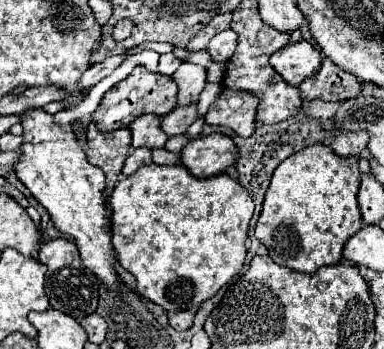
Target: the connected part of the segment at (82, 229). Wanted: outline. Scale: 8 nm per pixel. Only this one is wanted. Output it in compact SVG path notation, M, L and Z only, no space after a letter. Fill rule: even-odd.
M28 109L22 115L24 143L22 159L16 165L18 179L34 195L34 199L50 213L52 223L64 235L70 235L78 245L80 259L106 287L122 295L122 281L116 271L118 253L112 245L112 219L108 215L108 205L104 201L106 175L102 169L86 161L86 151L78 143L76 135L70 129L62 129L52 121L52 115L42 109Z

